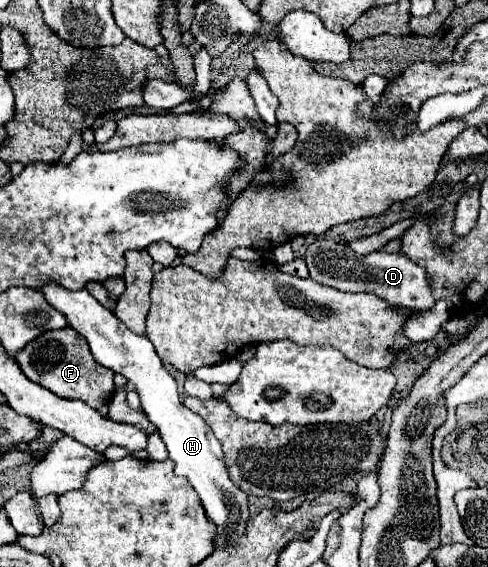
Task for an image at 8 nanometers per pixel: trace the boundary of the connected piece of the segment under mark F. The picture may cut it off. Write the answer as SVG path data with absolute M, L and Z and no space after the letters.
M69 325L57 331L47 331L39 335L35 341L31 341L31 345L27 345L19 353L17 363L31 381L39 383L41 387L53 391L59 397L81 399L93 409L101 409L103 405L109 405L113 399L111 395L115 391L115 383L113 383L115 373L99 365L91 357L87 341L79 333L75 333L75 329L71 329Z

